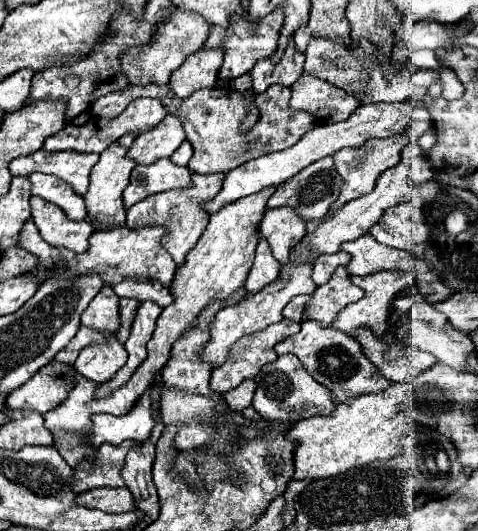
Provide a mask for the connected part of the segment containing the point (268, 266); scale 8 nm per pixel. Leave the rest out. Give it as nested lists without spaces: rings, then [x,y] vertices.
[[[258,233],[258,245],[256,245],[256,257],[254,257],[254,265],[248,273],[248,279],[244,283],[246,291],[256,293],[260,291],[264,285],[276,281],[278,277],[278,269],[280,263],[274,259],[268,241],[262,237],[262,233]]]

